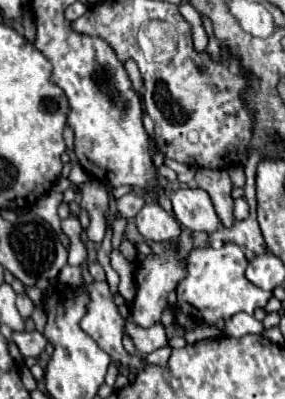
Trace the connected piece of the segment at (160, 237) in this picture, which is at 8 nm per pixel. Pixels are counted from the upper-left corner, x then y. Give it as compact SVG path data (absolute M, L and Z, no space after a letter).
M145 203L145 207L135 217L135 225L145 239L155 243L175 241L181 233L175 217L171 217L159 203Z

